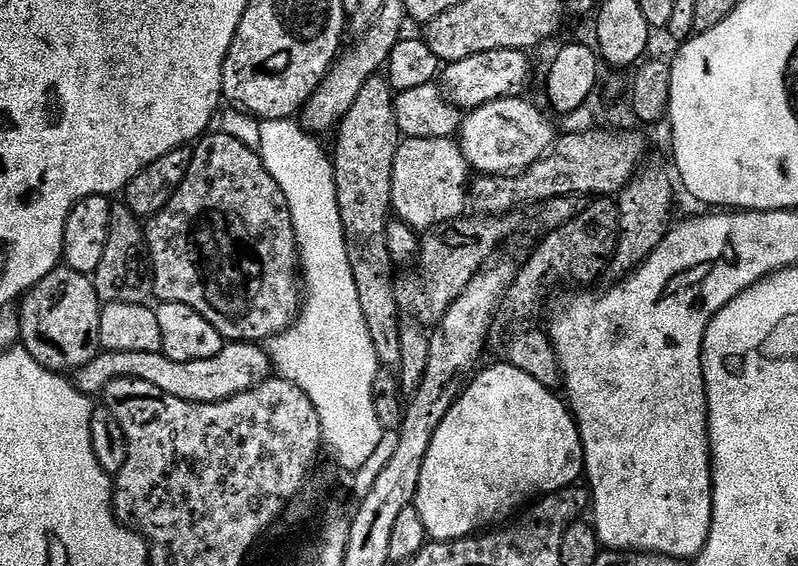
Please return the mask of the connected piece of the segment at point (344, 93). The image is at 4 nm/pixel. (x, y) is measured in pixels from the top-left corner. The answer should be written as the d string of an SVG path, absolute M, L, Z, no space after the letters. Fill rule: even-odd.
M380 18L373 19L369 23L372 25L369 26L368 32L362 33L345 52L343 49L335 57L332 67L324 73L324 79L304 103L298 120L309 133L317 134L316 132L324 132L327 128L335 129L350 110L350 106L354 106L366 81L385 67L398 36L397 33L392 33L382 21L383 19Z

